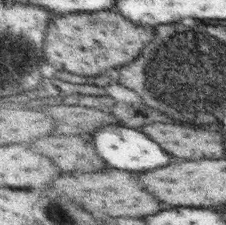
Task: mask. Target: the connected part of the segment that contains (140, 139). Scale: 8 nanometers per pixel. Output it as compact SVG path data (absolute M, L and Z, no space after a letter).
M120 124L105 125L94 136L93 144L99 156L113 168L145 172L171 162L171 156L139 130Z

